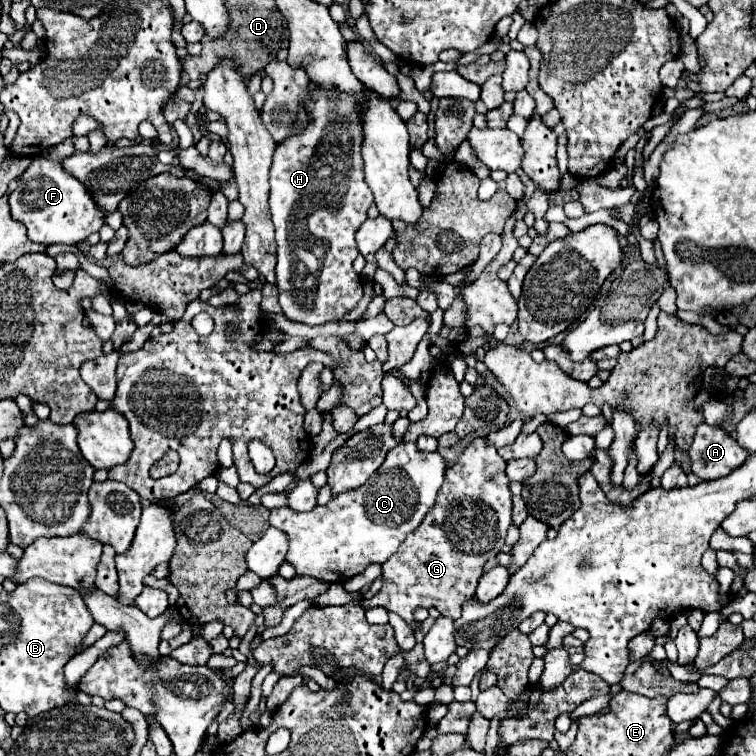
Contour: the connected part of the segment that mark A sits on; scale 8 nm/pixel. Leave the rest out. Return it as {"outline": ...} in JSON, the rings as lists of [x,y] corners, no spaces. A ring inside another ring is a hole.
{"outline":[[[706,423],[698,425],[688,455],[692,459],[692,473],[706,481],[730,475],[748,459],[748,451],[736,439],[724,429]]]}

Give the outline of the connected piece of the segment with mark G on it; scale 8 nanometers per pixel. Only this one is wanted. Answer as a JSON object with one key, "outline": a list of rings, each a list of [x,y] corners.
{"outline":[[[486,435],[476,437],[464,453],[458,457],[458,461],[446,469],[446,479],[438,491],[434,507],[426,513],[426,519],[422,525],[410,533],[398,547],[394,555],[382,565],[382,587],[380,591],[362,603],[364,609],[370,607],[384,607],[388,611],[398,613],[410,627],[416,631],[416,619],[414,619],[414,609],[418,607],[434,607],[442,615],[450,615],[454,619],[460,617],[462,605],[474,597],[478,579],[482,577],[484,563],[488,559],[494,559],[506,539],[506,531],[512,523],[512,493],[508,489],[508,477],[504,473],[506,461],[498,455],[496,447],[488,445]]]}

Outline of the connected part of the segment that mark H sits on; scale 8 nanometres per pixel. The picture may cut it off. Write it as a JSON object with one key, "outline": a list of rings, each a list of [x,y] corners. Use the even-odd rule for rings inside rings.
{"outline":[[[312,83],[312,95],[314,95],[314,101],[308,103],[308,113],[310,113],[310,125],[302,131],[302,133],[296,133],[292,135],[290,139],[286,139],[284,143],[280,143],[276,147],[276,153],[274,153],[274,161],[272,161],[272,167],[270,167],[270,211],[272,211],[272,221],[276,225],[276,243],[278,243],[278,265],[276,265],[276,287],[280,291],[280,307],[284,311],[284,315],[292,321],[300,321],[300,323],[308,323],[308,325],[324,325],[328,321],[340,321],[350,309],[356,307],[356,303],[362,299],[364,291],[362,291],[362,279],[358,273],[354,273],[352,269],[352,261],[358,257],[358,249],[356,249],[356,241],[354,241],[354,235],[358,231],[358,227],[366,221],[366,211],[370,207],[370,203],[374,201],[372,199],[372,191],[370,187],[366,185],[364,181],[364,175],[362,175],[362,157],[360,157],[360,143],[362,143],[362,123],[358,119],[358,105],[354,103],[352,97],[348,95],[342,95],[338,101],[328,101],[326,99],[326,93],[316,87]],[[298,249],[308,249],[310,253],[314,253],[320,261],[320,269],[316,273],[310,273],[306,269],[306,265],[302,263],[302,259],[298,257]]]}

